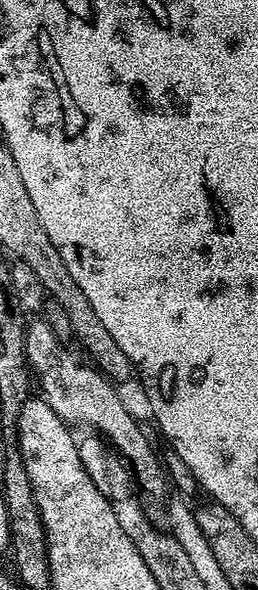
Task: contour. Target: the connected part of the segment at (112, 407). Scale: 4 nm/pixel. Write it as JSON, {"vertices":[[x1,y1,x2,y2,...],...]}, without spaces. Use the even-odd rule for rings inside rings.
{"vertices":[[37,319,37,321,29,322,26,331,26,360,28,362,31,372,34,374,37,386,38,383,42,389,42,399,47,402,56,415,62,418,69,425,82,425,84,427,90,427,92,431,100,434,108,441,113,448,119,450,123,454,124,458,133,468,133,474,137,480,139,488,148,496,152,497,160,496,164,487,168,485,166,480,166,473,163,468,163,464,159,459,159,456,155,455,154,449,138,425,137,421,132,417,128,411,125,403,118,395,117,389,107,377,104,376,99,370,96,370,93,366,87,364,80,364,76,360,64,355,65,349,63,344,53,333,51,325,43,319]]}

